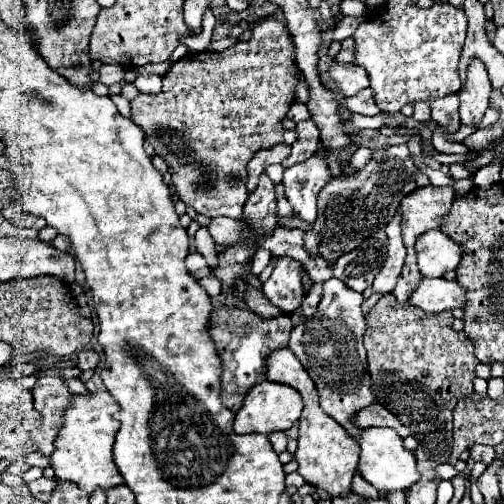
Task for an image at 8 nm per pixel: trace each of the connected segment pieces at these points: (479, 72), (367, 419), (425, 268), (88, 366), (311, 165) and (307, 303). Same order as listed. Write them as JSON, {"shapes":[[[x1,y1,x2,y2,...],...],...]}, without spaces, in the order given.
{"shapes":[[[471,58,467,66,467,82,459,90,461,106,461,122,463,124,479,124,487,106,489,106,489,94,491,94,491,82,485,70,485,64,479,58]],[[371,404,367,408,361,408,353,416,353,426,357,428,369,428,369,426,389,426,393,428,401,438,409,436,409,430,391,414,387,412,381,404]],[[427,230,415,242,417,264,425,278,443,276,447,270,455,270,459,264,459,244,451,242,441,230]],[[81,350,77,356,77,368,79,370,93,370,99,364,99,354,95,350]],[[311,156,309,160,285,170,283,186,287,202,293,208,293,216,305,220,307,224,315,222,317,194,327,184,327,178,331,178,331,174,325,160,319,156]],[[315,284,315,288,311,290,311,294,303,300,303,304,301,304,295,312,297,312,301,318,311,318,311,314,315,314,315,306,319,304,321,292,323,292,323,284]]]}

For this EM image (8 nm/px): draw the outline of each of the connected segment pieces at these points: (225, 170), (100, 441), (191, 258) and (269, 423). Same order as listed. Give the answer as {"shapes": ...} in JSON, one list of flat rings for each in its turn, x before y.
{"shapes":[[[267,18,253,28,251,40,237,42,229,50,185,54,165,74,159,94,139,94,131,100,131,120,143,128,155,154,167,162,179,198,199,214,209,218,241,216,243,202,247,200,247,162,253,158,255,150,271,148,281,142,281,120,295,102,297,70,293,56,295,48,289,30,281,22]],[[89,392,71,396,71,404,61,416,63,424,53,442,55,450,49,456,57,480,75,482,81,490,89,494,95,488,107,490,117,484,123,484,123,478,119,470,115,470,115,462,111,458,111,446,119,430,119,420,115,420,117,412,119,404,109,392]],[[199,252,189,254,189,256,185,258,185,266,187,266,189,274,191,274,193,278,197,278,197,280,201,280,201,278,209,276,209,266,207,266,205,258,203,258]],[[265,380,261,384,255,384,247,392,243,406,235,414,233,430,237,434,249,434,249,432,269,434,269,432,275,432,275,430,287,430,299,420,301,408,303,408,303,402,301,402,301,394,297,390,293,390,287,384,275,384,275,382]]]}

